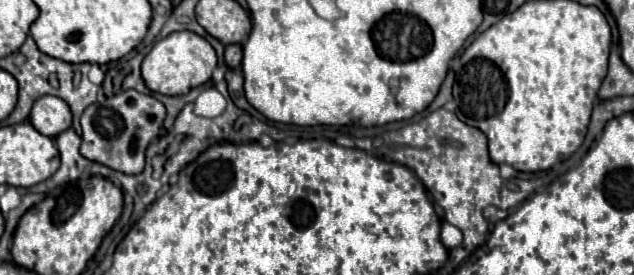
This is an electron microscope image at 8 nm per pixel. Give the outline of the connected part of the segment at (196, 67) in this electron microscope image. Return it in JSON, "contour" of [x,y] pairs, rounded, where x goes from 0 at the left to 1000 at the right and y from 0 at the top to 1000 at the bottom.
{"contour":[[[290,109],[271,116],[268,131],[256,138],[240,167],[240,182],[230,196],[224,225],[224,284],[240,335],[252,335],[262,349],[287,349],[297,342],[303,320],[328,298],[338,247],[341,247],[338,175],[312,124]]]}

